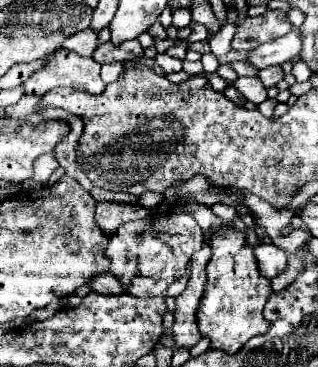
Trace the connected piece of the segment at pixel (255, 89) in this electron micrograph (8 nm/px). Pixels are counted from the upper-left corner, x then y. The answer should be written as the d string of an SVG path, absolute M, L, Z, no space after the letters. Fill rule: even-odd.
M237 77L235 81L229 81L231 87L235 87L247 101L259 105L267 99L267 89L257 77Z

